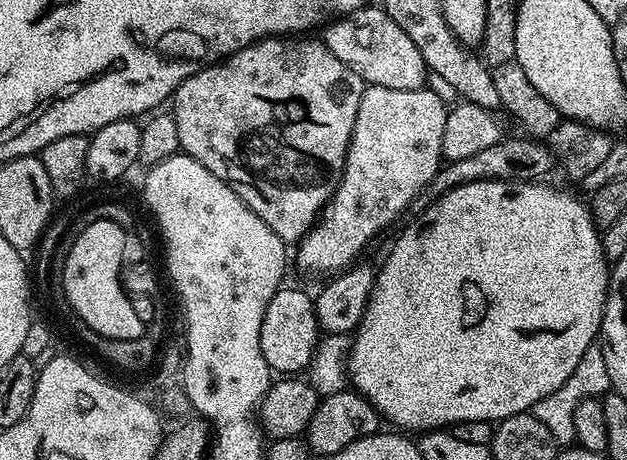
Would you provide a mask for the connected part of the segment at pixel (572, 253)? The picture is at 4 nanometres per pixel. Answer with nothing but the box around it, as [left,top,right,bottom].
[347,180,609,434]

